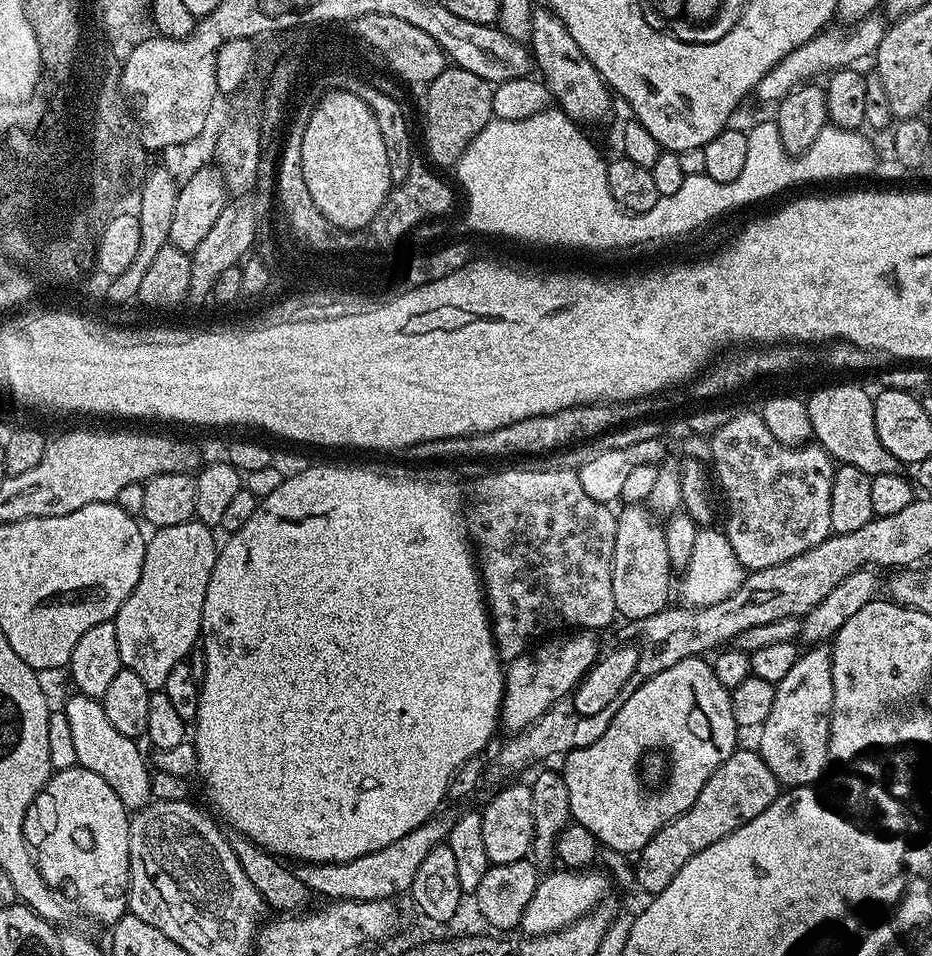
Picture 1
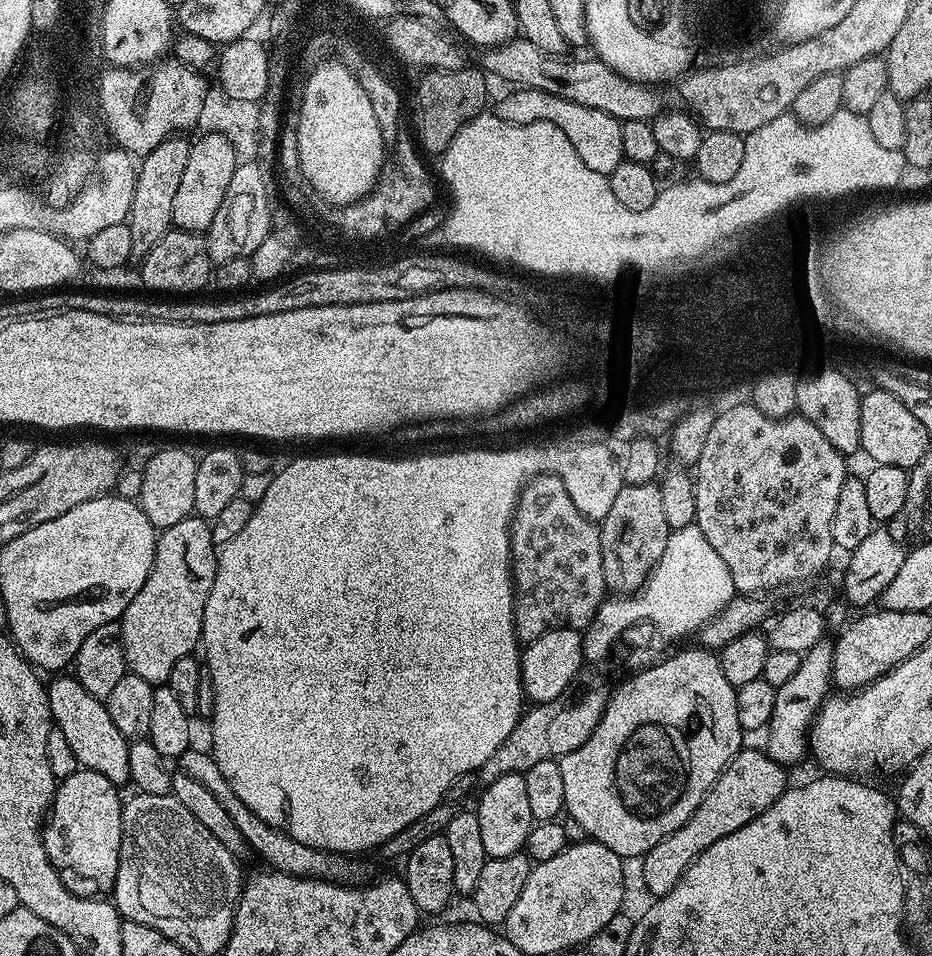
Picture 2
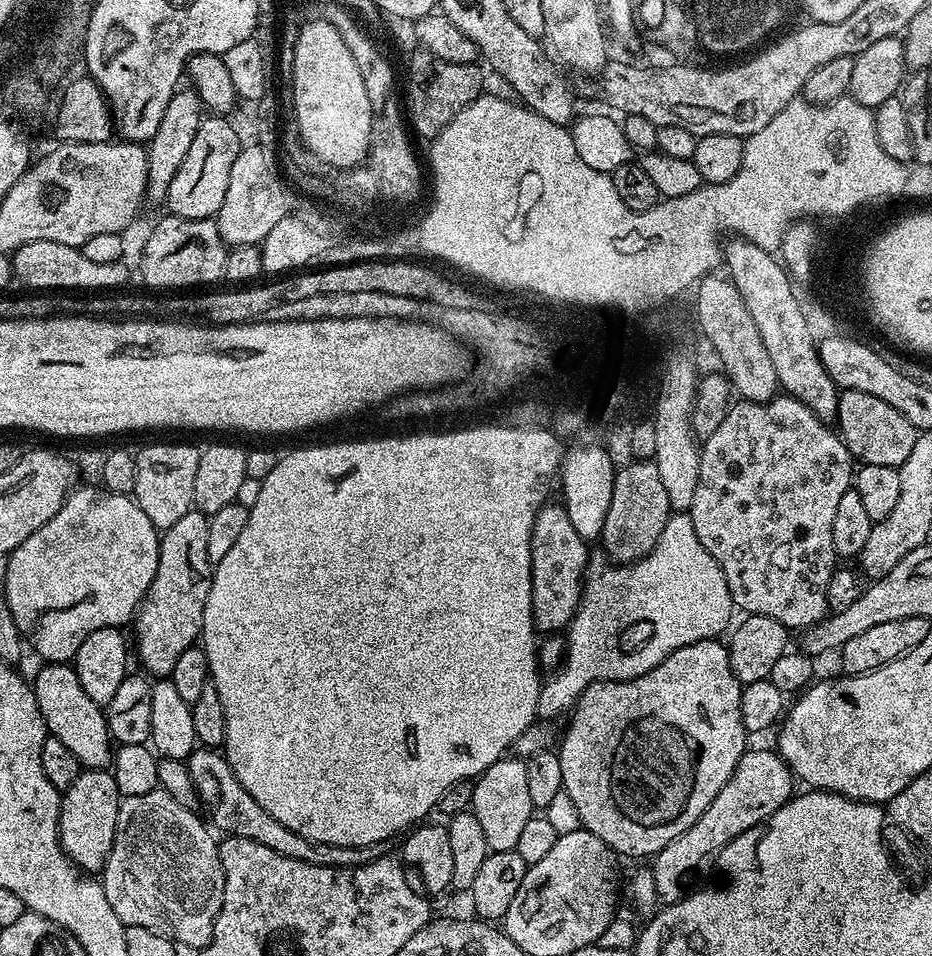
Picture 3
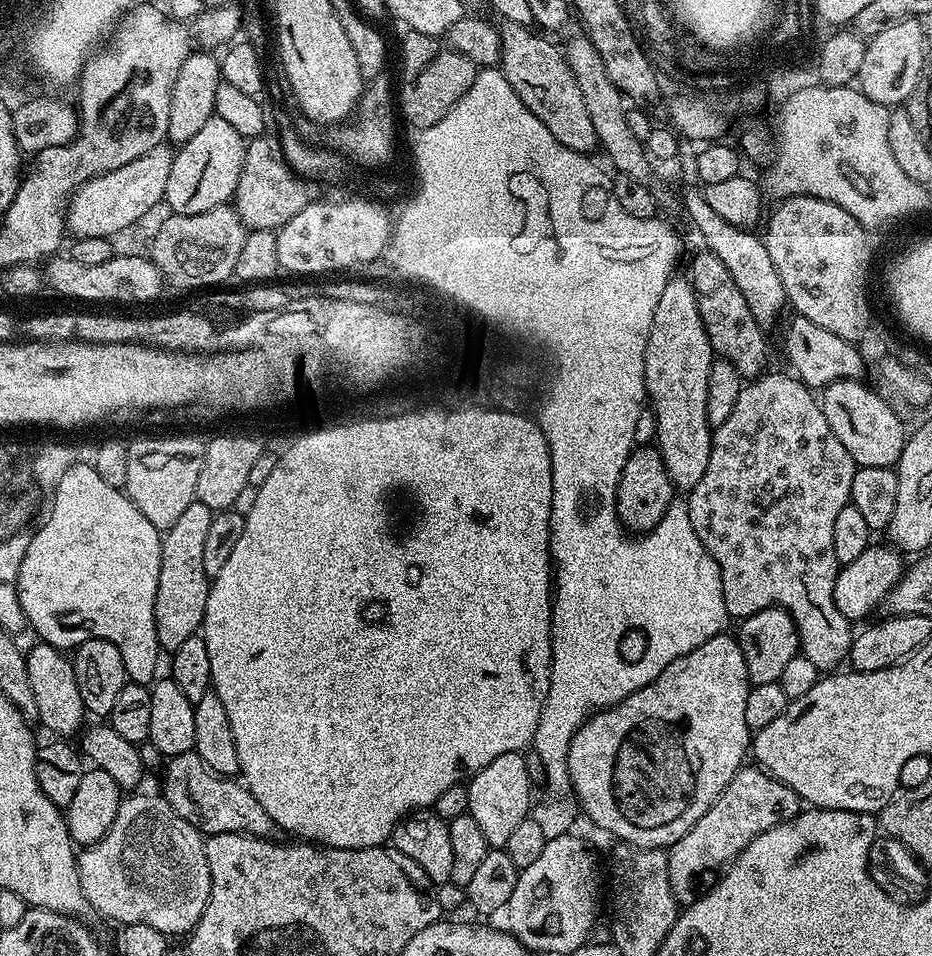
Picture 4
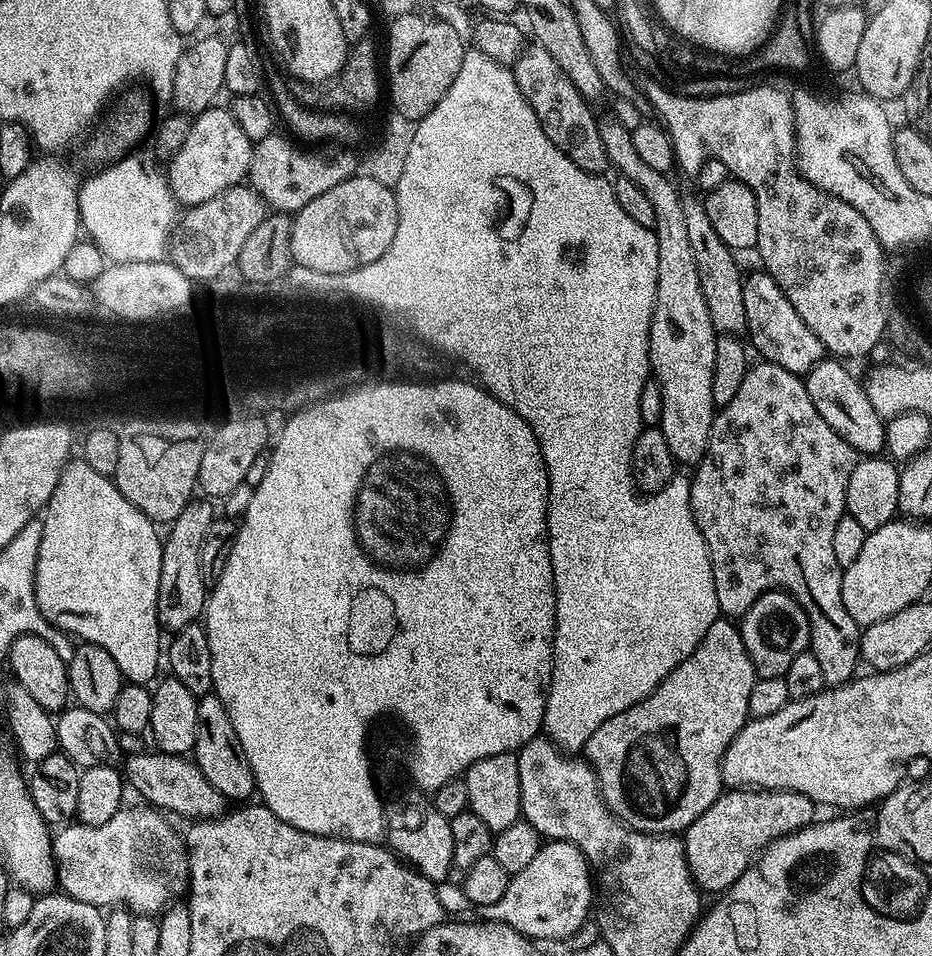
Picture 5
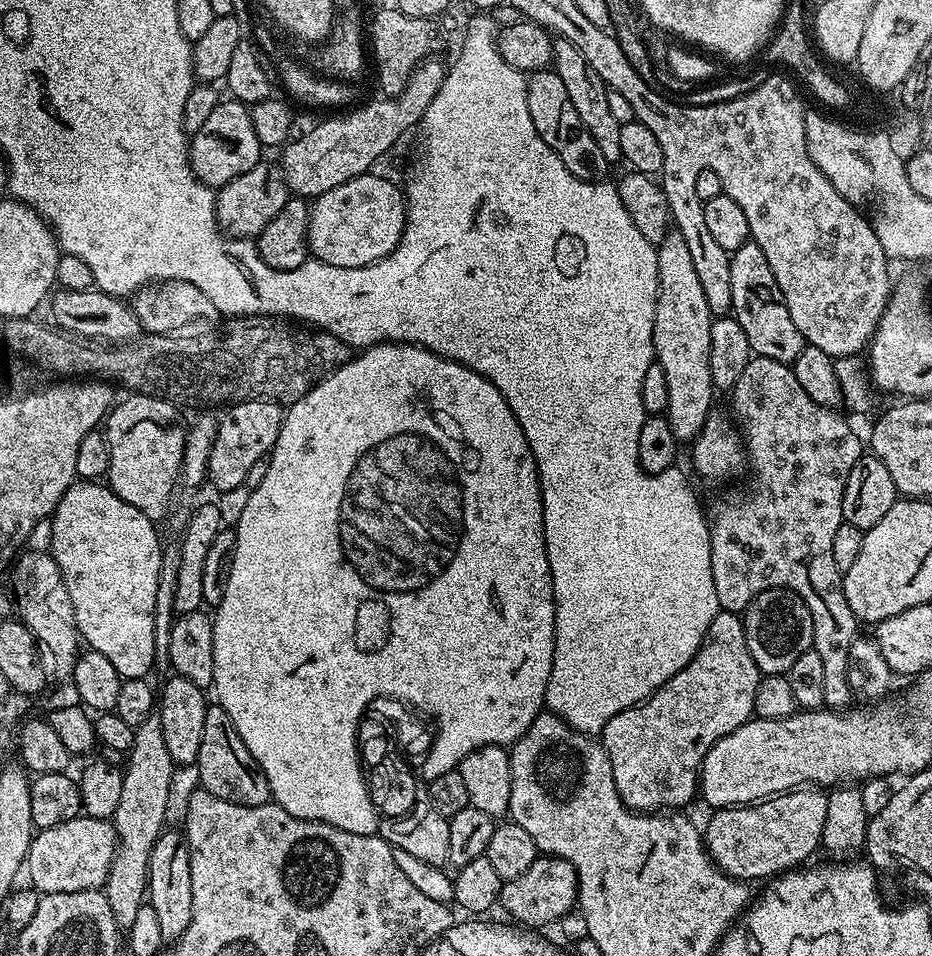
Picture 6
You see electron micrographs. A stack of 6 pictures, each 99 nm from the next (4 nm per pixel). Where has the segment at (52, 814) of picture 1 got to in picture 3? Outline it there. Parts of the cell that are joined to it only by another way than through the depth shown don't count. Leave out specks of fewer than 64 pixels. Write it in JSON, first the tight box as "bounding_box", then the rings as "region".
{"bounding_box":[60,770,121,874],"region":[[[84,770],[60,797],[60,846],[77,868],[88,874],[103,869],[118,826],[121,794],[108,770]]]}

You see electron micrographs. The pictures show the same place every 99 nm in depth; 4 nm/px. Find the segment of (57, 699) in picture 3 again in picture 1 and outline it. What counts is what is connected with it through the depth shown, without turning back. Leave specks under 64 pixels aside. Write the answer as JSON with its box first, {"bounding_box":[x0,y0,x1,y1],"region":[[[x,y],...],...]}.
{"bounding_box":[62,694,153,810],"region":[[[72,694],[65,704],[62,704],[62,710],[66,714],[66,722],[70,722],[70,735],[74,738],[74,750],[78,753],[76,759],[77,765],[86,770],[94,770],[98,778],[106,778],[106,786],[122,798],[122,806],[129,810],[144,808],[153,799],[152,794],[152,772],[150,771],[149,761],[146,756],[140,753],[140,748],[135,739],[121,732],[110,723],[110,718],[106,718],[106,710],[103,703],[95,696],[82,696]]]}

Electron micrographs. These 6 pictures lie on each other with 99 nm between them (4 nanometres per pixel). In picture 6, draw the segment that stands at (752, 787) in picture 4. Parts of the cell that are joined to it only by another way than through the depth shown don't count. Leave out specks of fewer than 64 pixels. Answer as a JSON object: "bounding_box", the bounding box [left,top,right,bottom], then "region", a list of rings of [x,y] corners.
{"bounding_box":[703,786,827,882],"region":[[[801,786],[755,804],[717,808],[711,813],[708,825],[703,825],[704,844],[720,871],[736,880],[753,882],[778,876],[811,861],[816,848],[818,852],[822,826],[826,826],[827,801],[827,795],[819,787]]]}

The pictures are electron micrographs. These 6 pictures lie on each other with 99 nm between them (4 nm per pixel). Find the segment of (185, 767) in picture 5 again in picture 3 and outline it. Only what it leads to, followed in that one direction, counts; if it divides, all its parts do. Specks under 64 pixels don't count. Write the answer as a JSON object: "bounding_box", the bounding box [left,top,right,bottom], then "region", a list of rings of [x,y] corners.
{"bounding_box":[186,748,392,868],"region":[[[197,748],[188,757],[186,763],[199,801],[202,804],[206,803],[213,820],[211,823],[214,826],[216,824],[223,833],[250,838],[284,857],[308,861],[314,865],[335,866],[335,868],[357,868],[368,862],[377,861],[391,851],[389,849],[392,847],[391,843],[385,840],[364,847],[338,847],[330,846],[328,843],[310,842],[283,826],[272,815],[266,813],[258,802],[254,802],[254,798],[250,797],[249,792],[238,782],[227,760],[217,751]]]}

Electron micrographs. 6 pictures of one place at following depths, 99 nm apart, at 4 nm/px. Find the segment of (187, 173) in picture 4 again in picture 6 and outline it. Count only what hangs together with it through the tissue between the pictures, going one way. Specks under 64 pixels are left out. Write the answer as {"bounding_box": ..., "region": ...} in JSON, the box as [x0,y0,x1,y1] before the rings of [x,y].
{"bounding_box":[188,98,262,190],"region":[[[231,98],[221,99],[218,106],[214,106],[210,118],[202,126],[202,130],[191,133],[188,160],[192,163],[194,174],[205,184],[207,188],[218,190],[226,182],[238,178],[238,174],[246,174],[255,164],[261,163],[262,145],[258,142],[258,134],[254,134],[254,126],[250,122],[250,108],[247,104],[241,104],[239,100]]]}

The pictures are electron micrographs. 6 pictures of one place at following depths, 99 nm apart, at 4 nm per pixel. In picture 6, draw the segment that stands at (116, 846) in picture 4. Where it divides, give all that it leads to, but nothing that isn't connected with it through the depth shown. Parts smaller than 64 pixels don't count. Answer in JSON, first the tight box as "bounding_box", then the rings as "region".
{"bounding_box":[26,814,116,892],"region":[[[83,814],[70,818],[70,822],[62,822],[62,826],[41,828],[32,837],[32,845],[26,861],[26,876],[30,879],[31,887],[37,892],[81,892],[82,890],[103,889],[110,862],[116,853],[116,829],[111,820],[99,820]]]}

